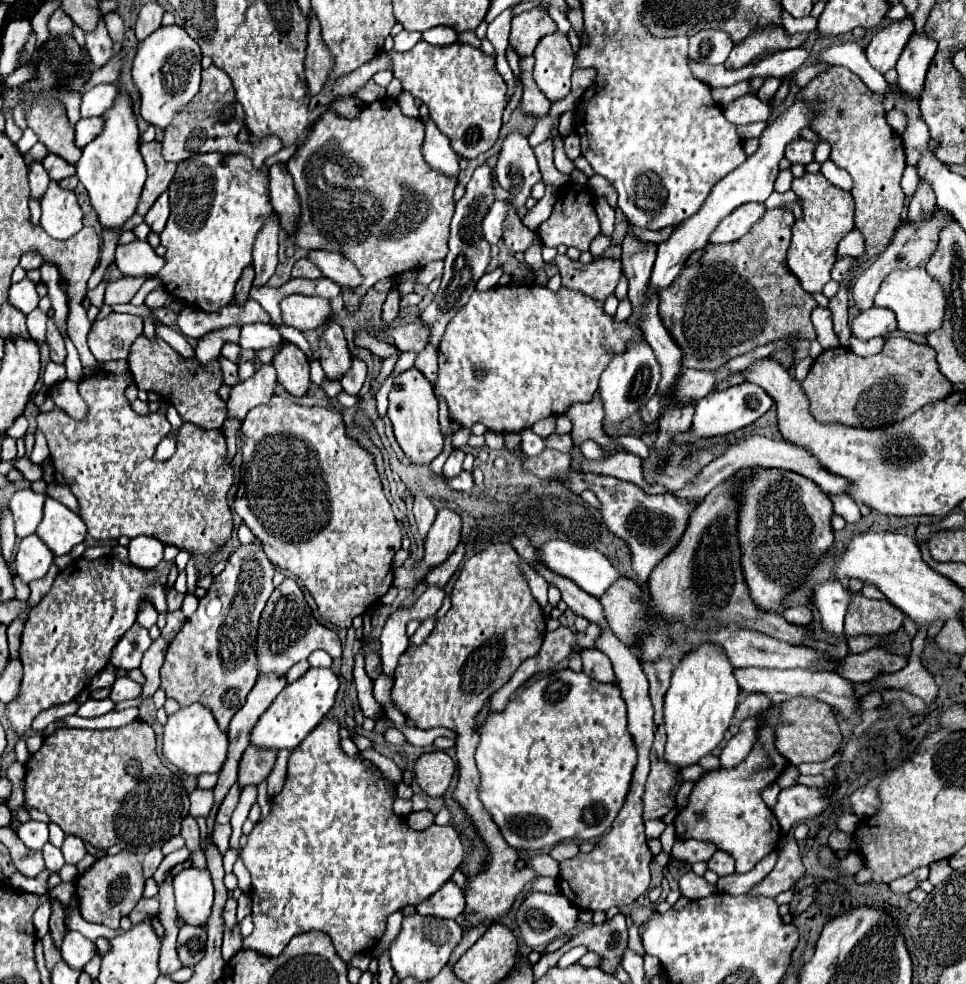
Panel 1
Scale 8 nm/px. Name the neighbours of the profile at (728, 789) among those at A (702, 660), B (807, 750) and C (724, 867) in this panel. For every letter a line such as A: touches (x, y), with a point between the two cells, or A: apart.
A: touches (735, 708)
B: touches (775, 738)
C: touches (731, 855)

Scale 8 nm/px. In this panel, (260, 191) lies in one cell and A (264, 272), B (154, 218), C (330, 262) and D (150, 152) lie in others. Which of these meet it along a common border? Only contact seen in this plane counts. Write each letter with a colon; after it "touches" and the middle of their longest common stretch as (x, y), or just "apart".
A: touches (255, 236)
B: touches (168, 215)
C: apart
D: touches (173, 177)

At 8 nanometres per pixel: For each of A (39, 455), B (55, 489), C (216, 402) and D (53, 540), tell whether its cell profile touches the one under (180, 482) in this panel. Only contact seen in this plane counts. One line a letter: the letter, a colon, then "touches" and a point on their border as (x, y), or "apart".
A: touches (46, 442)
B: touches (72, 493)
C: touches (201, 426)
D: touches (84, 522)

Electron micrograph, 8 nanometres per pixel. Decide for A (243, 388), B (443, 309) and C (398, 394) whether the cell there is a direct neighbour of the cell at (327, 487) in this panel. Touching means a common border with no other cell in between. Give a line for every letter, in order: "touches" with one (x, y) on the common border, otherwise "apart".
A: touches (256, 406)
B: apart
C: apart

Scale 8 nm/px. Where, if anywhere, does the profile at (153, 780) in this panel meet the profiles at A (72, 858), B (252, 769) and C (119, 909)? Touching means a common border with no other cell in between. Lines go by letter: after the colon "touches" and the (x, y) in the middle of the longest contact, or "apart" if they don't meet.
A: touches (77, 836)
B: apart
C: touches (131, 852)

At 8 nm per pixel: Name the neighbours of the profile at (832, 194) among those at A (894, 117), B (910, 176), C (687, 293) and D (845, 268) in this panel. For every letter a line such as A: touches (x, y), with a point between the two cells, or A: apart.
A: apart
B: apart
C: touches (788, 265)
D: touches (831, 268)

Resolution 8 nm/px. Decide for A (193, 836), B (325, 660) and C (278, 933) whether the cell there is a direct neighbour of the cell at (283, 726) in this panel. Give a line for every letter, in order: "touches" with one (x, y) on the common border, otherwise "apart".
A: apart
B: touches (320, 667)
C: touches (310, 732)

